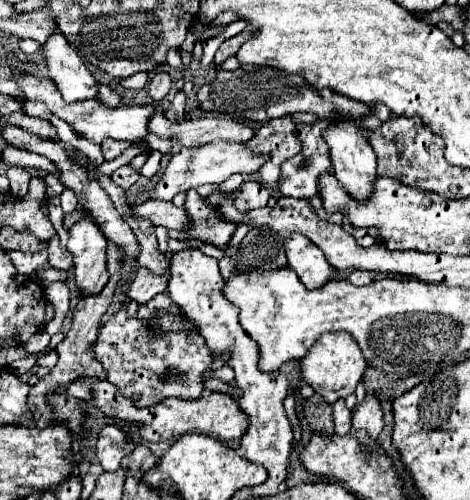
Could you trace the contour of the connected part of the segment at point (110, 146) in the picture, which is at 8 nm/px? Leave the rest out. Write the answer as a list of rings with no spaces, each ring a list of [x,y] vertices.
[[[105,139],[103,141],[103,155],[105,155],[105,161],[111,161],[111,159],[115,159],[117,155],[121,155],[127,147],[129,147],[131,143],[127,143],[127,141],[113,141],[113,139]]]

